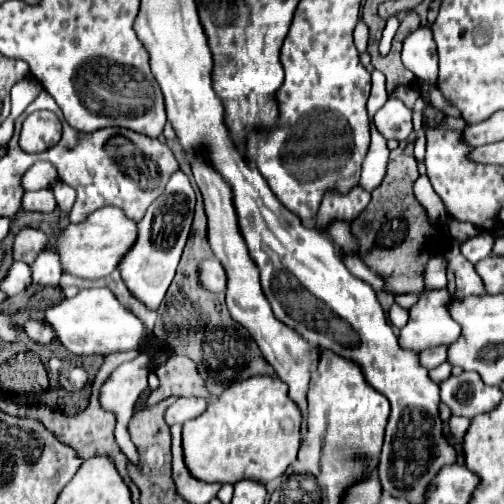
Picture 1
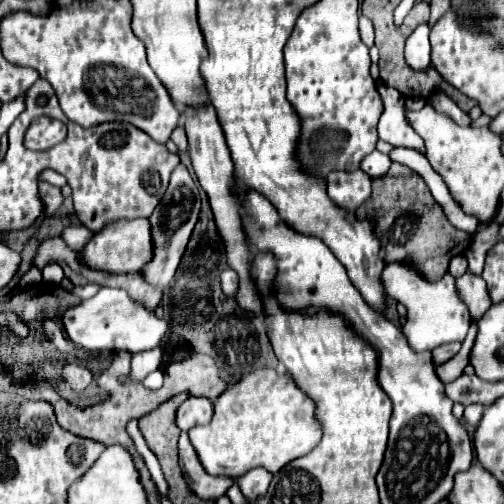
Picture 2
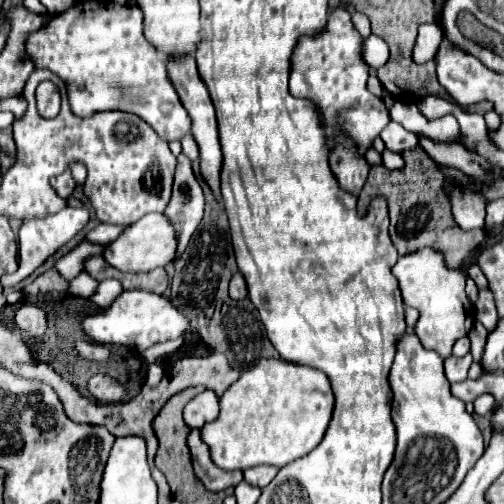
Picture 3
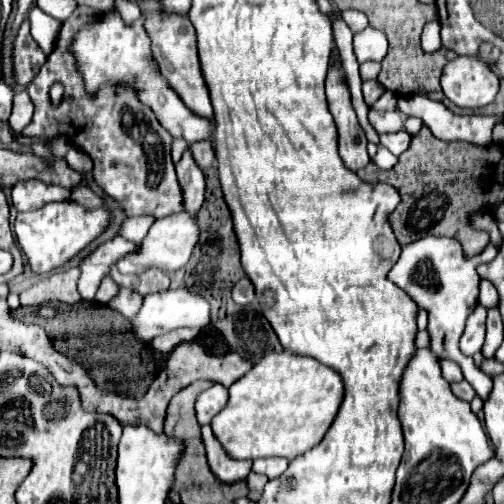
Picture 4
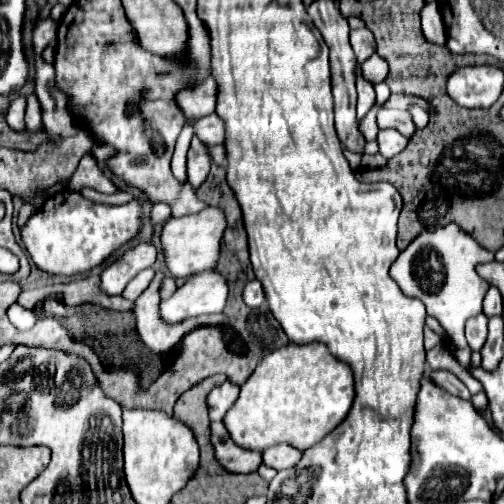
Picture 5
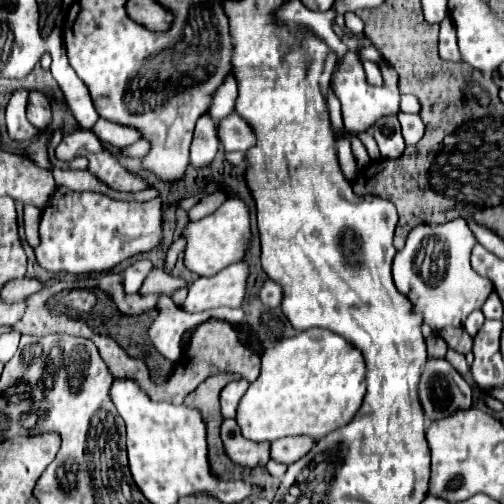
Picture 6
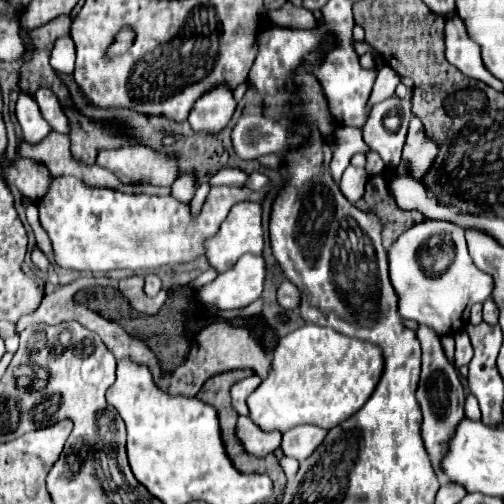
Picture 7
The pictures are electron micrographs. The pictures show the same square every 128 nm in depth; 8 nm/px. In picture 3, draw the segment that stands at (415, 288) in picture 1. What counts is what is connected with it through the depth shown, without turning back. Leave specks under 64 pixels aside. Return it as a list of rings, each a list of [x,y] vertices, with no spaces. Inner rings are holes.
[[[428,158],[428,160],[412,160],[402,170],[388,170],[384,166],[372,168],[364,190],[376,190],[376,194],[388,200],[390,238],[400,256],[412,254],[424,246],[430,246],[444,256],[444,262],[448,268],[458,268],[462,260],[468,256],[468,252],[476,244],[480,244],[486,236],[466,234],[456,226],[448,208],[448,198],[444,196],[444,190],[442,190],[444,180],[446,180],[444,174]]]

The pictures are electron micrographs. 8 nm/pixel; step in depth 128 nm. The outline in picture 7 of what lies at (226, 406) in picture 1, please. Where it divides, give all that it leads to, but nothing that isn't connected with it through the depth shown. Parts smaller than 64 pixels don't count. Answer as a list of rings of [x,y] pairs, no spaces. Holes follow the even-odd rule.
[[[306,324],[284,336],[272,354],[268,378],[248,396],[250,420],[262,432],[288,432],[300,424],[334,428],[358,412],[382,372],[382,350],[332,328]]]

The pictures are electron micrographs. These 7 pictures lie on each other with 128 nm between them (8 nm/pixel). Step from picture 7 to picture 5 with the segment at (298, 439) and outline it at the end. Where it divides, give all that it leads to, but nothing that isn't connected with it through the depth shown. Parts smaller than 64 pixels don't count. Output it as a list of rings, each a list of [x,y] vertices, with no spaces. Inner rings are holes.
[[[278,444],[262,452],[262,462],[274,470],[286,470],[286,468],[292,468],[300,460],[300,456],[302,456],[300,450],[288,444]]]

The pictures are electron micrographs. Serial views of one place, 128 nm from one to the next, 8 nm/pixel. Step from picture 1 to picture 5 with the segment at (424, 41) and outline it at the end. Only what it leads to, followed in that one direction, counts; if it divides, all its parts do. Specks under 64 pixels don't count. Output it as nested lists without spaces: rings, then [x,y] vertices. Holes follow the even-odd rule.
[[[436,2],[426,4],[424,10],[422,10],[422,32],[424,32],[424,38],[432,44],[442,46],[444,40],[446,40],[444,20],[440,16],[440,10],[438,10]]]

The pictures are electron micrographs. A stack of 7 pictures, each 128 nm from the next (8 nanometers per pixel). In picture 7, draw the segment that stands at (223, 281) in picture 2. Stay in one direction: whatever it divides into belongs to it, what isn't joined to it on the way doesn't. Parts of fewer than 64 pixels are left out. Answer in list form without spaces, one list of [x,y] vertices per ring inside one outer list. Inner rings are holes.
[[[282,282],[276,290],[276,298],[278,304],[282,308],[290,308],[290,310],[298,310],[298,302],[300,302],[300,294],[298,288],[292,282]]]

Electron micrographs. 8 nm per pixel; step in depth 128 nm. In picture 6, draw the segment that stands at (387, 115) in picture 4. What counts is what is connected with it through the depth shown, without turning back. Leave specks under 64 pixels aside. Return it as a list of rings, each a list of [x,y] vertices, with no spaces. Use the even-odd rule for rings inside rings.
[[[398,112],[398,120],[400,120],[400,126],[402,126],[402,134],[412,142],[416,142],[416,136],[420,132],[420,138],[422,138],[422,118],[418,114],[406,114],[406,112]]]

